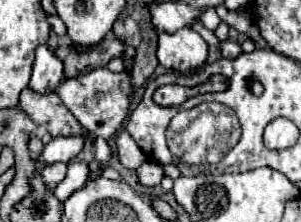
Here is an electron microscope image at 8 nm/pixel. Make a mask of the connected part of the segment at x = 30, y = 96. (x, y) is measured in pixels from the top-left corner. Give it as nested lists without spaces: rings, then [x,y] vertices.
[[[29,87],[21,91],[19,95],[19,107],[39,125],[47,127],[47,131],[51,133],[51,137],[59,137],[59,135],[75,135],[75,133],[83,133],[89,139],[95,139],[95,135],[87,133],[75,117],[71,117],[71,111],[65,109],[65,105],[61,103],[59,95],[53,93],[35,93]]]

